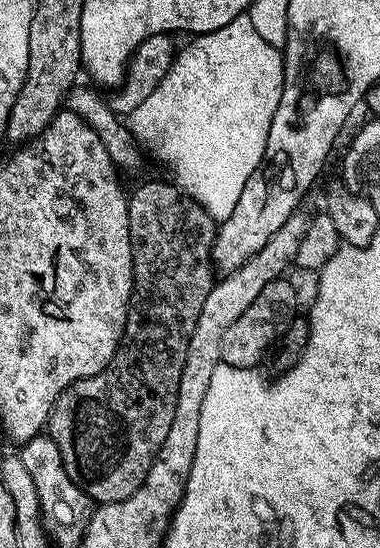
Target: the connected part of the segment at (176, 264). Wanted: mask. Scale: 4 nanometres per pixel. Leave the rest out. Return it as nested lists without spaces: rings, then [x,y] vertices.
[[[169,180],[145,182],[131,190],[128,200],[133,294],[129,297],[125,335],[103,372],[75,380],[62,392],[49,411],[47,423],[47,434],[59,448],[63,468],[97,504],[127,500],[147,480],[147,472],[163,448],[163,440],[167,440],[171,420],[175,420],[179,376],[183,376],[189,337],[215,281],[213,242],[218,223],[196,200]]]

